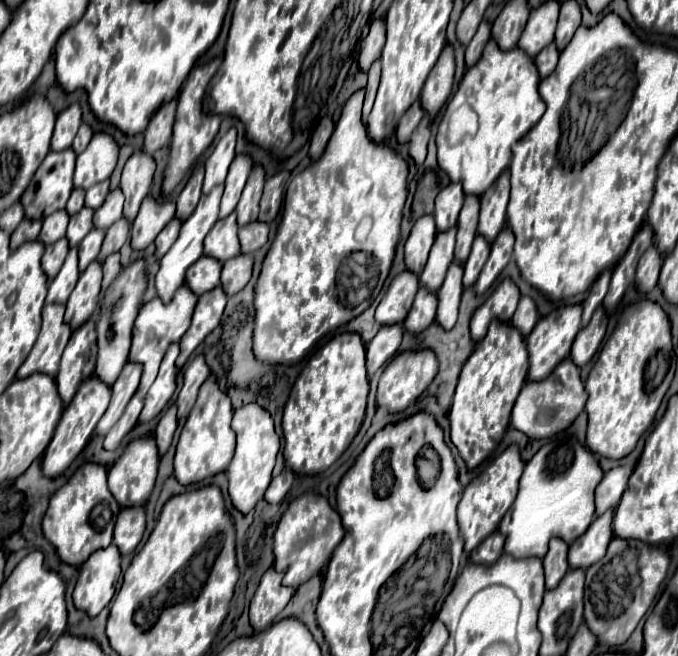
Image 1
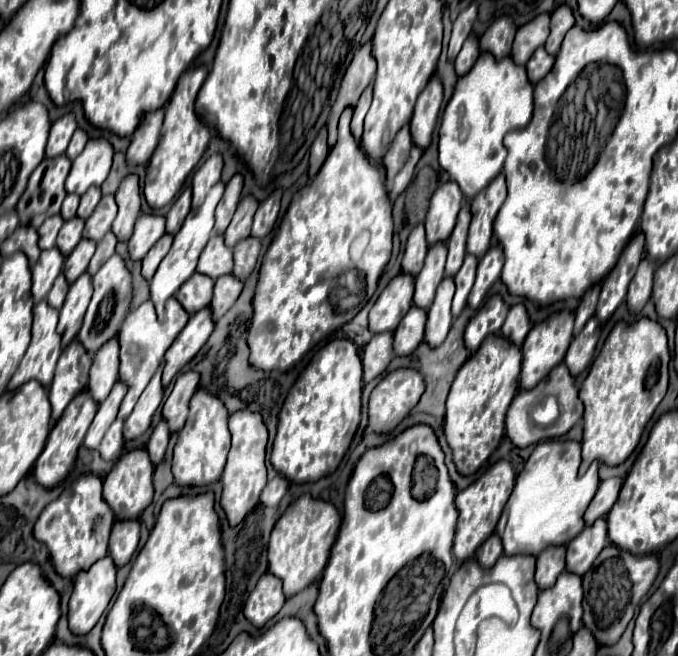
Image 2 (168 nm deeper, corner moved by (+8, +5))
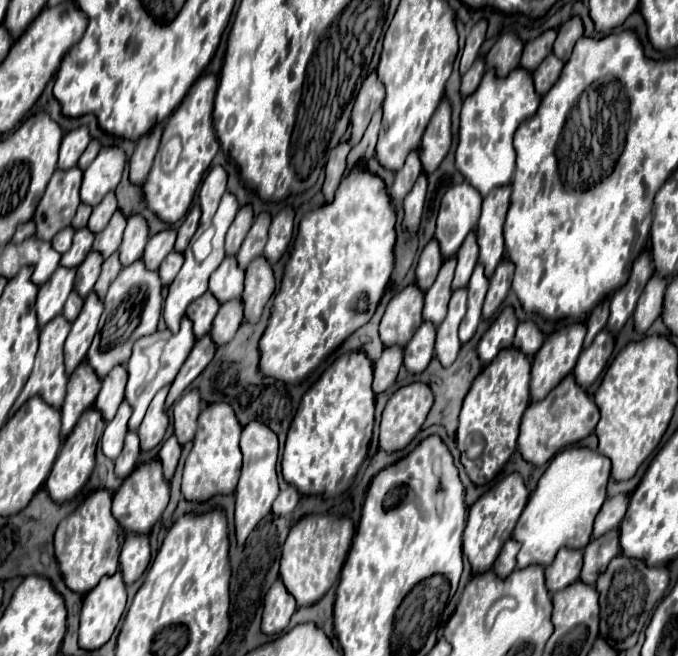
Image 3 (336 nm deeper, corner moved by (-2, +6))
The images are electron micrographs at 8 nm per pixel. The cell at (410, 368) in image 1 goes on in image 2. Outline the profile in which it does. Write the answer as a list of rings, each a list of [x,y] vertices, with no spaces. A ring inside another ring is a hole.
[[[394,369],[382,377],[370,395],[368,427],[376,433],[392,431],[418,403],[424,393],[424,379],[420,371]]]

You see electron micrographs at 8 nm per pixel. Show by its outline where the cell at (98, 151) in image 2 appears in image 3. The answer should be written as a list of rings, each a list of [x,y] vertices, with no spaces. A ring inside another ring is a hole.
[[[118,146],[102,148],[96,160],[84,172],[80,190],[82,202],[88,206],[96,206],[108,192],[114,192],[122,178],[124,164],[126,164],[126,154],[122,148]]]

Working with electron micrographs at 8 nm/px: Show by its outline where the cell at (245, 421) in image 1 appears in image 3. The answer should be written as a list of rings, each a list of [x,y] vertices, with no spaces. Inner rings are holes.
[[[250,422],[242,430],[242,454],[244,466],[242,476],[236,488],[236,540],[238,544],[246,542],[248,534],[258,526],[258,522],[270,514],[272,502],[278,496],[278,478],[276,478],[276,458],[278,458],[278,438],[262,422]]]

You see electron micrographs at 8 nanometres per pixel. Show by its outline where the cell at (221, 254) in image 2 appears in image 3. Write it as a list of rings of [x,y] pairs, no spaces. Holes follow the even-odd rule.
[[[226,256],[220,268],[212,274],[210,278],[210,294],[220,302],[230,302],[242,296],[242,282],[244,282],[244,272],[238,268],[236,258]]]

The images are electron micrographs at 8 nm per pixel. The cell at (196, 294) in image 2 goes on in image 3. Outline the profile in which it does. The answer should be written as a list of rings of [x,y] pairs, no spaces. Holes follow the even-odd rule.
[[[206,292],[202,298],[194,300],[188,306],[186,316],[194,324],[194,336],[196,338],[202,338],[202,336],[206,336],[212,330],[212,320],[214,320],[218,308],[220,308],[220,304],[218,304],[218,300],[210,292]]]

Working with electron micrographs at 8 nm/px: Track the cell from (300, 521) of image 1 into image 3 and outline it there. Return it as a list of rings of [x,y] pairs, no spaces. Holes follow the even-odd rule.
[[[310,514],[292,526],[282,546],[280,580],[296,598],[298,608],[316,604],[330,590],[330,586],[338,582],[352,538],[354,538],[354,524],[348,518],[336,518],[328,514],[326,516]]]

